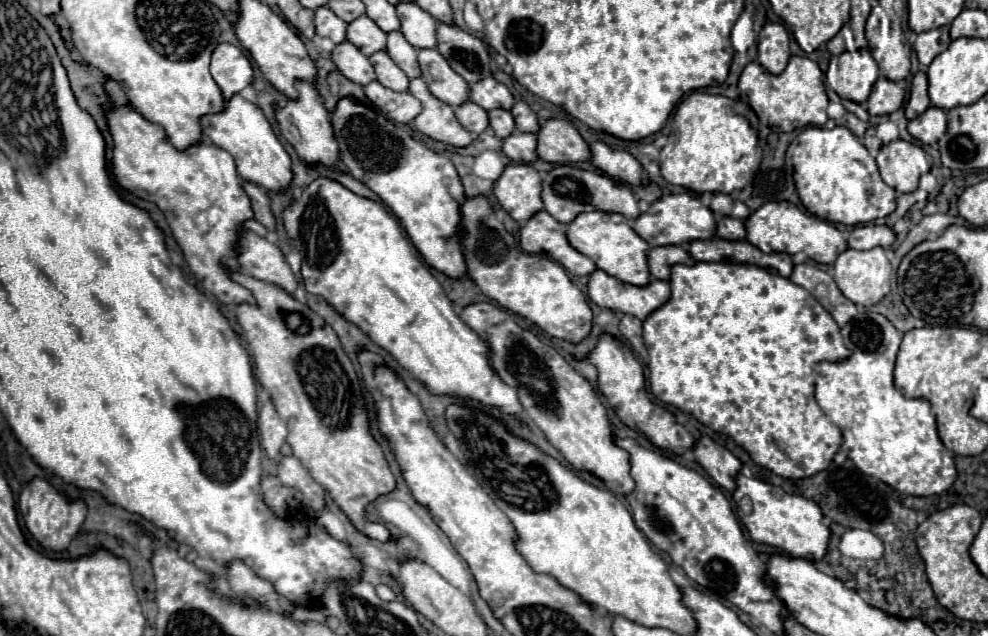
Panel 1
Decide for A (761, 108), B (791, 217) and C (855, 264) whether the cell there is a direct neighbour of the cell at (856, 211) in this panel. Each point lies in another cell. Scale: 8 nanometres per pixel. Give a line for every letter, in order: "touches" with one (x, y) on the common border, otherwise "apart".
A: touches (813, 125)
B: touches (819, 217)
C: apart

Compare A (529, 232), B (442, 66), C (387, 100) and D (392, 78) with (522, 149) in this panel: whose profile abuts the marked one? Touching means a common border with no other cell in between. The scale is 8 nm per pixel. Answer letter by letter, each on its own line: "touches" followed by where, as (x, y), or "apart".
A: apart
B: apart
C: apart
D: apart

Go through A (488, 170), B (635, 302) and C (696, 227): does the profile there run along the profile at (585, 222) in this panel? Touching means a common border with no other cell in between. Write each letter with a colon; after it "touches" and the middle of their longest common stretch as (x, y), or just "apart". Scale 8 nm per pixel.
A: apart
B: touches (621, 280)
C: touches (639, 236)

